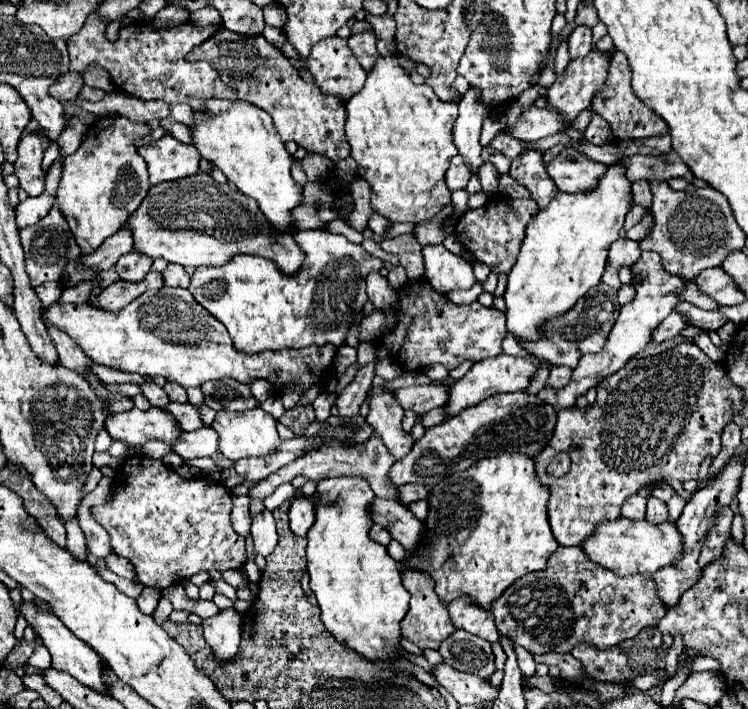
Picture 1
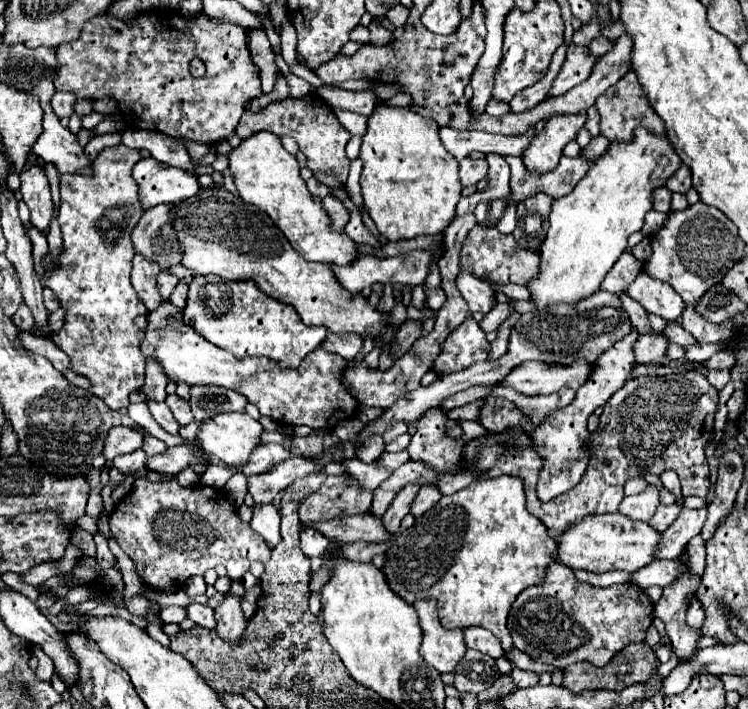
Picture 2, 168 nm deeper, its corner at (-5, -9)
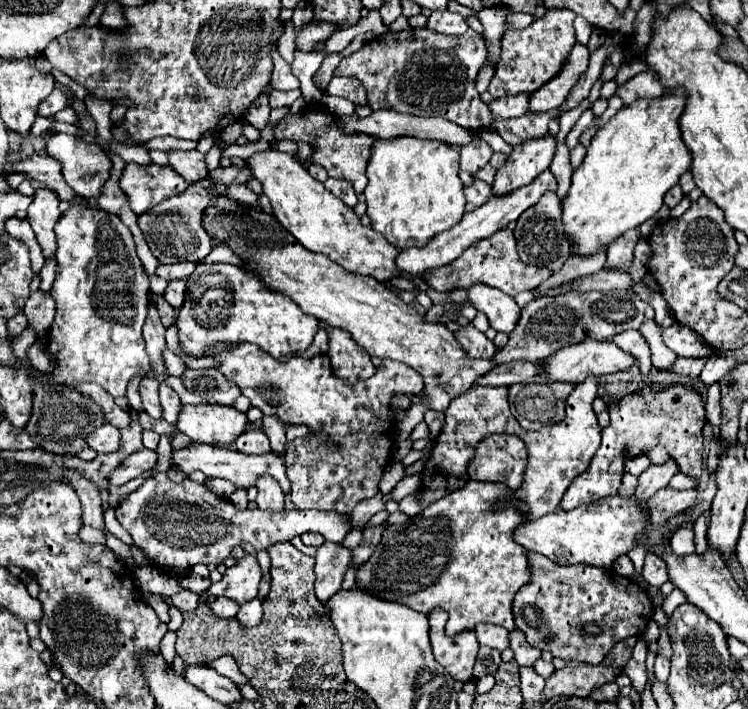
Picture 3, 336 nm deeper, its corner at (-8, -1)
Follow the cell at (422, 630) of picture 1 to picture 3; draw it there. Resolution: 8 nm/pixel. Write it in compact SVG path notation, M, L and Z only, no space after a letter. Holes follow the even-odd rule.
M440 608L430 610L428 620L430 620L430 644L434 658L450 672L454 680L468 682L472 678L472 666L478 650L474 632L464 630L456 636L446 636L444 634L446 618Z

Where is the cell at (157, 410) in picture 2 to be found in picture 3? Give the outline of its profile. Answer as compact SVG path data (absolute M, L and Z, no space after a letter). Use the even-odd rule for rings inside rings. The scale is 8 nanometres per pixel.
M144 376L140 382L140 396L144 410L152 418L162 418L162 406L160 406L160 394L158 394L158 380L152 376Z

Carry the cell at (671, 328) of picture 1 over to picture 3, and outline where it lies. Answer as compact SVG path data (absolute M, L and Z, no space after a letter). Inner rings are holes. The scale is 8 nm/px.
M626 330L622 334L618 334L614 338L614 344L628 352L630 356L634 356L638 360L638 366L642 370L642 374L648 374L652 368L652 354L650 354L650 346L646 342L646 338L638 332L638 330Z

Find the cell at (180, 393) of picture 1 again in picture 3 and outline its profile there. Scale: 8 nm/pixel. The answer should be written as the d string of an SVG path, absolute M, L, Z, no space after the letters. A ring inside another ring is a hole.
M162 382L162 384L160 384L160 400L162 400L162 408L164 408L162 418L164 418L166 422L174 424L174 422L178 420L180 410L182 410L182 402L180 402L178 394L176 394L168 384Z

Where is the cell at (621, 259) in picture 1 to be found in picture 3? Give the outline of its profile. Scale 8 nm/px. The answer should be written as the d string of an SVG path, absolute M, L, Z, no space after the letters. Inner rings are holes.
M678 322L672 324L672 330L662 330L662 340L664 344L674 350L678 356L684 358L700 358L700 356L710 356L714 350L700 338L694 330L680 326Z

